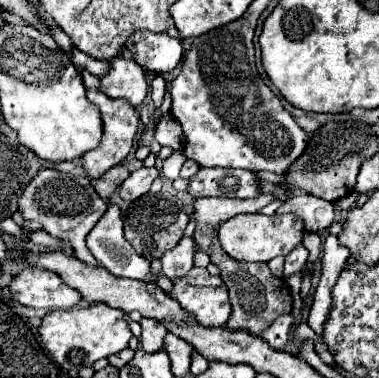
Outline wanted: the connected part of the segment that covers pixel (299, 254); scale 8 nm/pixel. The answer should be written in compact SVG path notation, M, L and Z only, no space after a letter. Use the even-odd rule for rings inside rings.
M300 243L296 249L292 249L292 251L286 255L284 279L288 279L288 277L300 273L302 267L304 267L304 263L306 263L306 259L308 259L308 251L306 251L306 247Z

